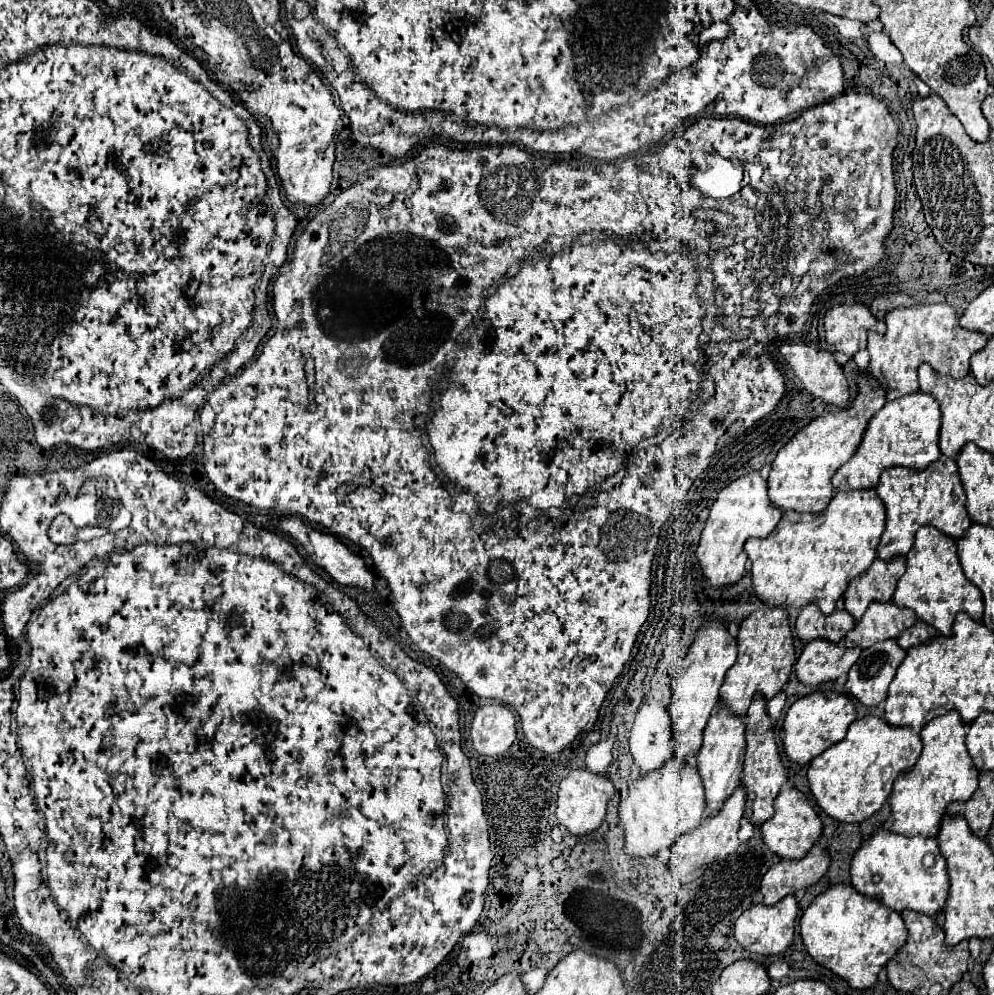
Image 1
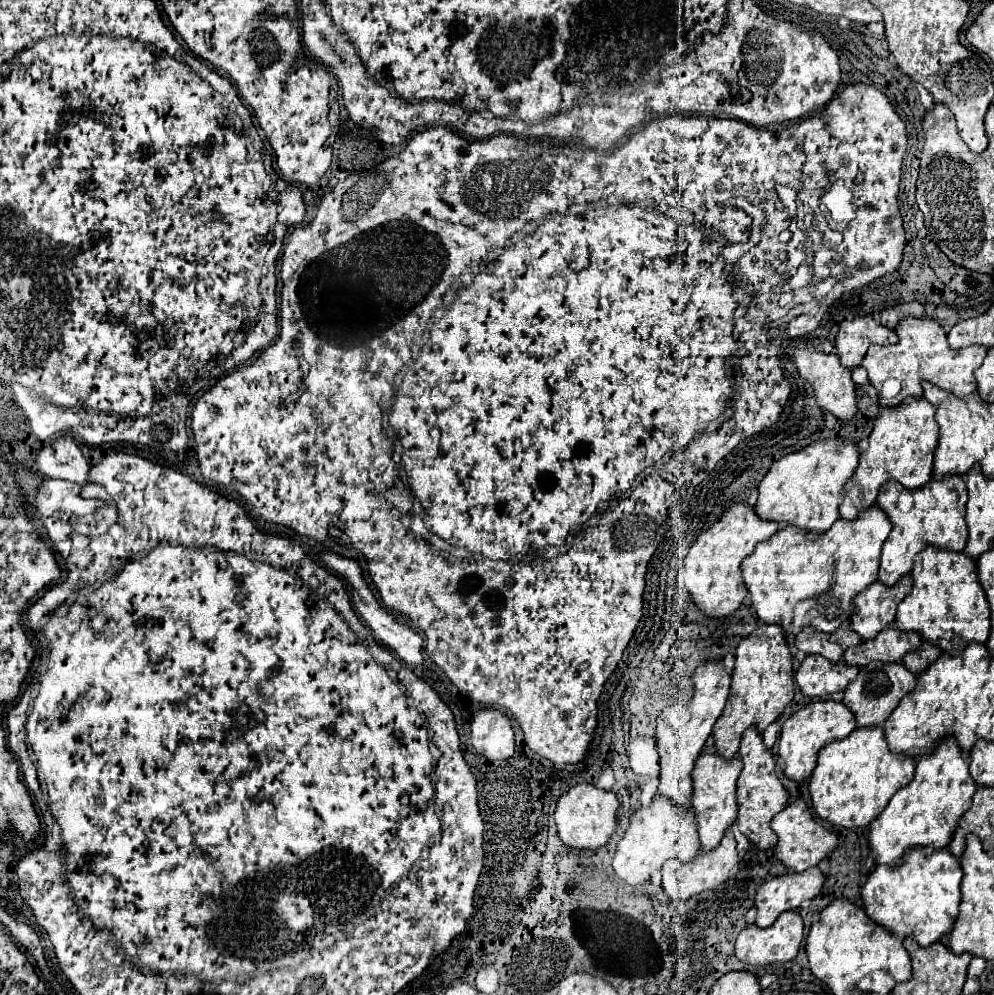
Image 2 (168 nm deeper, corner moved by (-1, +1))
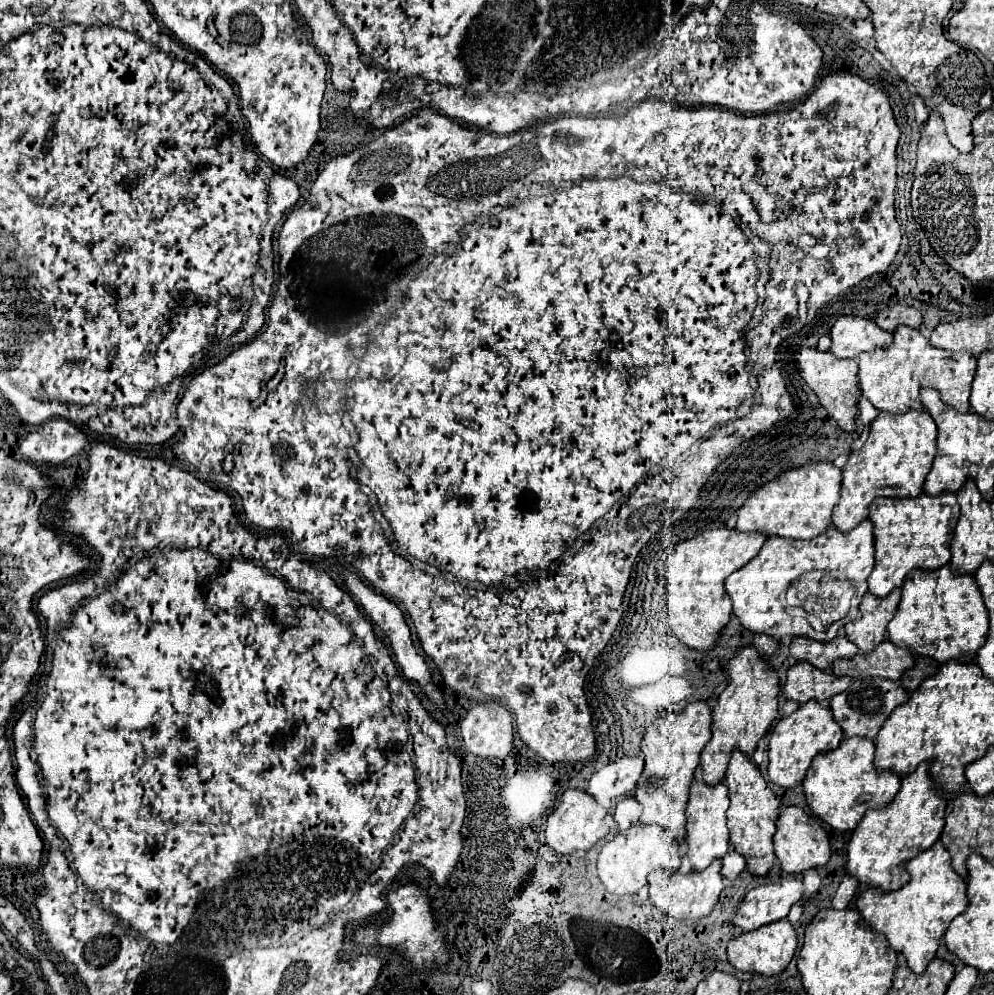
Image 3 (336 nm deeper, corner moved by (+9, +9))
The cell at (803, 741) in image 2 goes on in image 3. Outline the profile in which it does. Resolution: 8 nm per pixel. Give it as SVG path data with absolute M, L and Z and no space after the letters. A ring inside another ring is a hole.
M809 700L801 704L791 716L781 718L769 740L769 778L773 784L783 788L795 788L803 782L803 776L815 754L833 750L843 740L843 732L839 724L835 724L835 716L831 716L831 708L819 704L817 700Z

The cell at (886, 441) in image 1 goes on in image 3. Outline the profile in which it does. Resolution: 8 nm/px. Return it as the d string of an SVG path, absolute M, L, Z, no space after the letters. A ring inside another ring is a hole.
M909 410L905 414L879 412L869 428L869 438L851 456L843 468L841 500L833 512L833 526L847 532L869 516L869 504L877 496L909 498L923 492L925 476L935 456L937 426L927 410Z

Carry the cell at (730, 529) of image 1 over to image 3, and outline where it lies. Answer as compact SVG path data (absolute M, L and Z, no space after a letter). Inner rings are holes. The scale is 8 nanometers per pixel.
M737 528L705 530L697 538L681 542L665 562L667 578L667 614L671 634L683 644L695 650L707 650L719 638L721 628L731 616L731 598L723 586L723 580L747 564L761 550L767 538L759 532L739 532Z

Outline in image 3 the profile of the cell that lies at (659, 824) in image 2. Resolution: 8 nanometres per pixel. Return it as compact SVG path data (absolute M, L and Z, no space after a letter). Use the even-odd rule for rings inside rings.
M635 824L627 830L619 832L613 840L603 844L599 858L597 858L597 870L601 882L607 886L613 894L635 894L647 884L647 876L655 868L663 868L667 872L673 872L681 866L681 844L657 824Z

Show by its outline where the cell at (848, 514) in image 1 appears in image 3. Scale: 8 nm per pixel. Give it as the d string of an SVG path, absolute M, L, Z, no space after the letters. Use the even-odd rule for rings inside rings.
M863 520L863 524L857 524L851 532L839 532L837 528L827 528L827 532L823 532L823 536L815 538L815 540L783 540L781 536L769 536L763 544L763 548L759 550L759 554L755 558L751 558L743 568L735 570L731 576L727 576L725 580L725 588L733 600L733 614L739 618L739 622L749 628L751 632L763 632L769 634L777 640L781 638L789 638L789 636L809 636L815 640L831 640L837 636L837 630L825 630L825 632L815 632L811 628L809 622L805 622L805 618L793 618L785 612L779 594L785 592L797 578L801 578L803 574L809 574L813 570L827 570L827 572L843 572L853 584L855 584L855 596L857 600L861 600L861 596L867 592L867 578L874 568L875 558L875 542L873 542L873 524L871 520Z

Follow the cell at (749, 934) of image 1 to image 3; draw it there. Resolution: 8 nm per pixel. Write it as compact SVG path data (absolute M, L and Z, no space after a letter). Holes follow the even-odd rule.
M787 918L777 920L775 924L765 924L757 928L757 932L741 932L727 944L727 958L737 970L745 972L759 972L759 974L779 974L793 958L797 948L797 934L795 928Z

